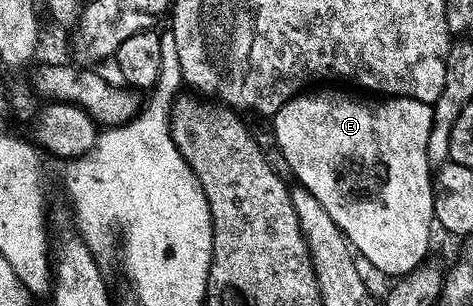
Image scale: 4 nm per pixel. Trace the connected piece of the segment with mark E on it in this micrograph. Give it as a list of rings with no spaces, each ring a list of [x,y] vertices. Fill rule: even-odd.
[[[319,90],[316,94],[307,94],[311,92],[303,92],[298,96],[291,98],[284,104],[284,106],[280,106],[278,112],[273,116],[273,131],[275,133],[276,142],[279,145],[279,151],[283,154],[283,161],[285,163],[286,168],[292,170],[295,173],[295,182],[298,185],[304,186],[309,192],[313,192],[313,196],[317,196],[317,200],[321,200],[321,204],[325,208],[325,212],[329,212],[329,216],[333,216],[333,220],[337,224],[337,228],[341,228],[341,232],[347,238],[347,241],[351,243],[352,247],[358,248],[357,254],[360,259],[364,263],[368,262],[371,266],[376,266],[377,269],[380,270],[383,274],[395,274],[394,276],[404,276],[410,273],[411,270],[417,269],[419,266],[424,265],[427,252],[429,253],[429,249],[431,248],[430,238],[429,238],[429,224],[430,221],[435,218],[435,192],[433,189],[433,163],[427,159],[427,141],[429,140],[429,136],[431,135],[431,124],[433,121],[433,110],[428,103],[418,102],[417,100],[413,100],[412,98],[393,98],[390,96],[384,97],[382,100],[371,100],[375,102],[362,102],[359,98],[350,98],[347,94],[338,94],[335,90]]]

